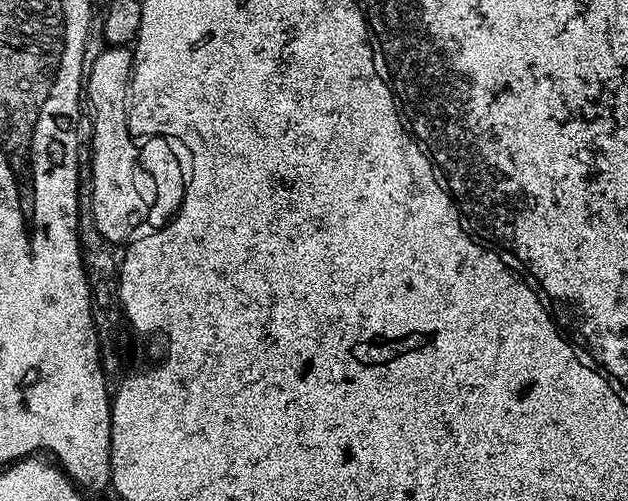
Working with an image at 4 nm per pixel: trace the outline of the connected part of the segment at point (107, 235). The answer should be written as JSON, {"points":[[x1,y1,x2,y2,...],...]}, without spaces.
{"points":[[108,46,98,56,94,65,86,71,86,98,94,106,94,136,93,144,93,180,94,192,92,193,92,205,90,207,94,216,94,224,98,224,98,232,110,244,127,243,133,237,130,232,132,222,143,225,149,217,146,212,146,204,142,204,134,189,133,173,133,137,128,131,128,104,130,101,130,91,132,88,132,60,134,54,128,46]]}

